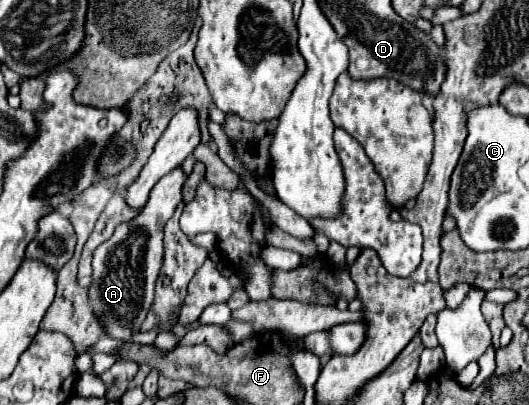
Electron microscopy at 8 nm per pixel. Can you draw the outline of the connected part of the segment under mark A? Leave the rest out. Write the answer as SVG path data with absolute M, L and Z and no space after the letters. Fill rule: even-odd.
M176 167L166 177L162 177L150 191L150 199L144 211L136 219L118 225L114 235L94 253L90 301L94 311L102 317L110 337L130 339L132 331L140 329L148 315L154 299L154 283L162 267L162 227L182 201L182 187L186 179L188 175L182 171L182 167Z

